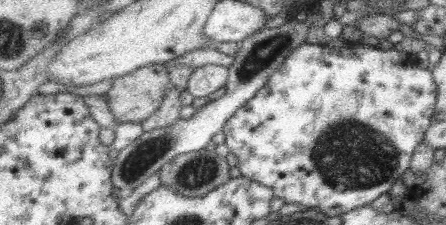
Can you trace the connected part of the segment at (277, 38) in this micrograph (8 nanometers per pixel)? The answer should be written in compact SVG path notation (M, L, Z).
M308 17L304 22L293 18L282 27L265 27L245 39L239 44L236 61L230 68L225 95L222 98L210 100L203 107L198 108L188 119L179 119L168 127L145 132L140 139L120 151L119 156L115 159L116 166L112 177L114 187L121 190L123 194L129 193L133 189L137 189L151 175L155 175L155 173L159 175L163 166L173 161L178 155L193 153L193 151L206 148L211 141L217 142L222 137L230 117L233 117L241 107L245 106L247 101L251 101L275 74L275 71L278 71L285 59L305 43L305 39L309 35L309 27L311 27L311 21Z

